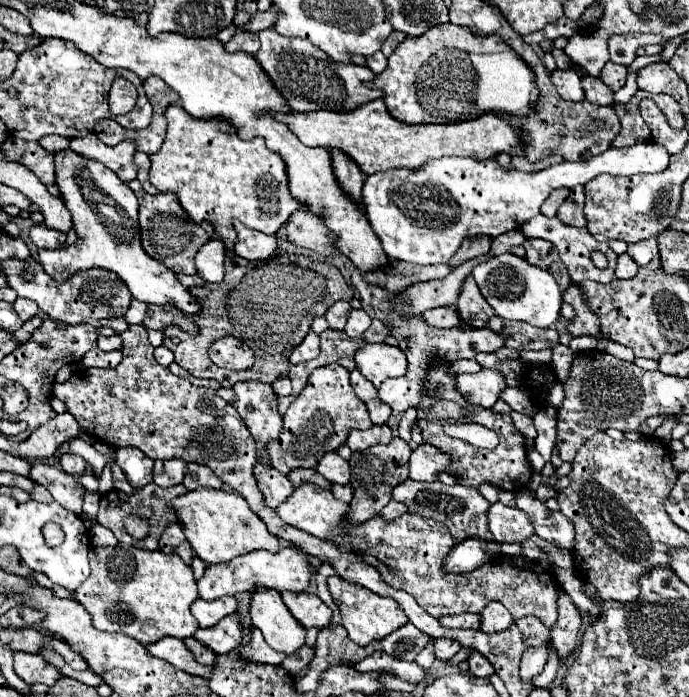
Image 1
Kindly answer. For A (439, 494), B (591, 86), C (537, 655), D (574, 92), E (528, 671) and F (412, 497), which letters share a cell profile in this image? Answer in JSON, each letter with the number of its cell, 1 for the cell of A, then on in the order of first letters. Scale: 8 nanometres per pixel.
{"A":1,"B":2,"C":3,"D":4,"E":3,"F":1}

